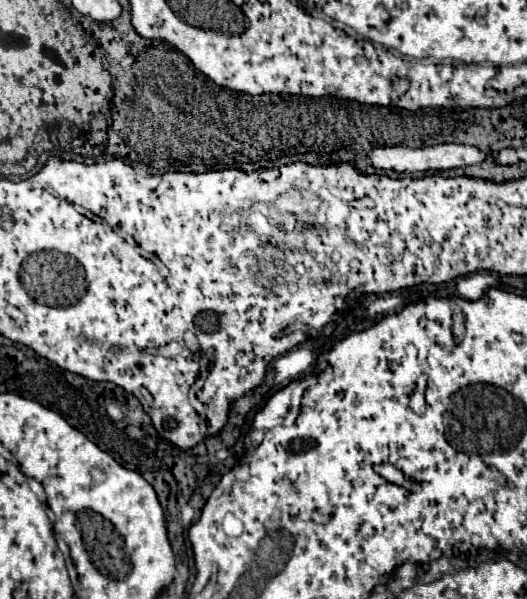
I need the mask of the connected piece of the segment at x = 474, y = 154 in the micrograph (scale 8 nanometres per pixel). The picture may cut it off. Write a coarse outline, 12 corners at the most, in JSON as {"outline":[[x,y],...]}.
{"outline":[[473,145],[429,149],[379,147],[371,163],[383,171],[433,173],[483,163]]}

